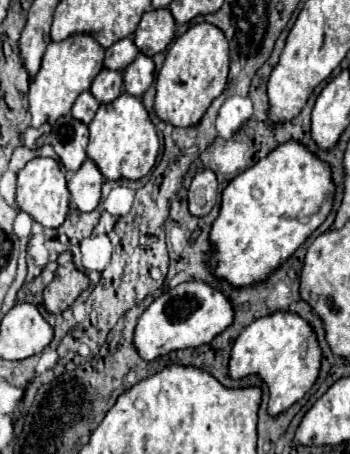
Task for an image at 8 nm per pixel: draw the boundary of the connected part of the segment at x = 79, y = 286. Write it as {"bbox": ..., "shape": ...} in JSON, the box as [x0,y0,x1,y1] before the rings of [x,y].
{"bbox":[44,252,90,314],"shape":[[[62,252],[56,262],[58,270],[54,274],[54,280],[44,288],[44,308],[50,314],[64,312],[90,284],[86,274],[76,270],[76,266],[72,264],[70,252]]]}

